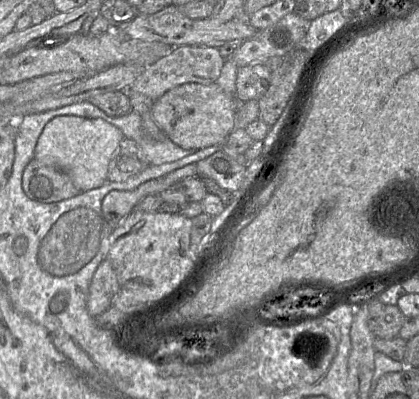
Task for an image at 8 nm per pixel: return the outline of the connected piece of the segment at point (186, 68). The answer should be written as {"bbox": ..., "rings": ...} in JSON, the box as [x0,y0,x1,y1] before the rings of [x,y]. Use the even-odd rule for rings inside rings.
{"bbox":[130,45,224,101],"rings":[[[190,45],[175,47],[170,54],[146,67],[145,71],[132,83],[130,90],[156,101],[167,91],[179,85],[186,83],[209,85],[217,82],[224,61],[217,47]]]}

